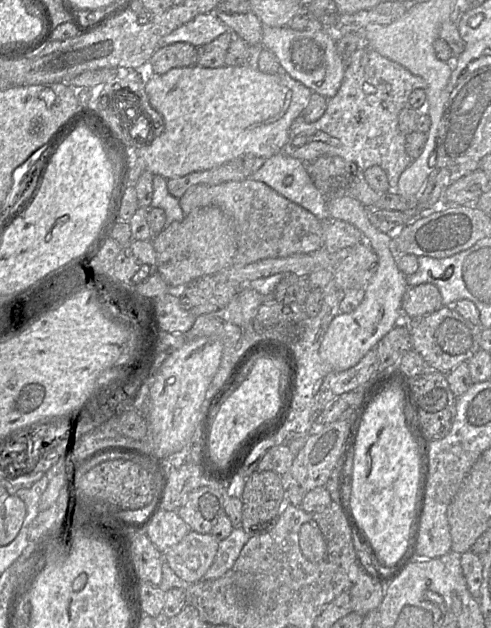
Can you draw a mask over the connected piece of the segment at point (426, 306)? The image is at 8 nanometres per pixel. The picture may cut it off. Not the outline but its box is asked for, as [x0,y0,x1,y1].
[402,283,443,320]

